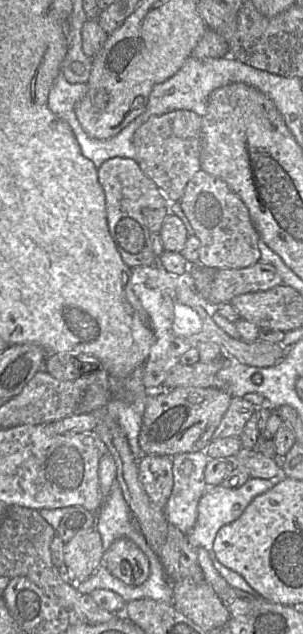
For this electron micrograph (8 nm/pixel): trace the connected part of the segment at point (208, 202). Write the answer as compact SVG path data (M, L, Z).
M203 170L188 182L180 205L200 240L199 263L221 269L241 269L260 262L260 236L248 208L227 183Z

